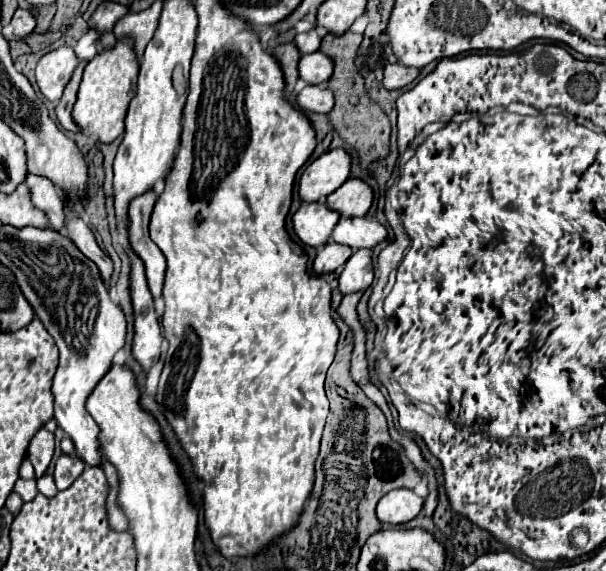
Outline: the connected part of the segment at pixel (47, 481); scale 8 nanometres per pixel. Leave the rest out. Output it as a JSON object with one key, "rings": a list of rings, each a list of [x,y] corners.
{"rings":[[[42,476],[42,478],[38,478],[36,482],[38,482],[38,490],[40,490],[42,494],[46,494],[46,496],[50,496],[50,498],[58,494],[58,488],[56,488],[52,476]]]}

